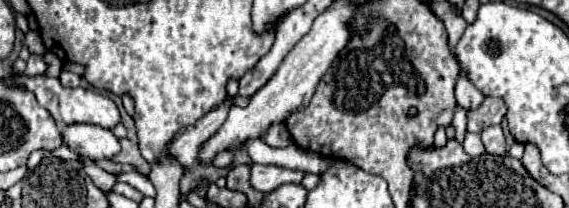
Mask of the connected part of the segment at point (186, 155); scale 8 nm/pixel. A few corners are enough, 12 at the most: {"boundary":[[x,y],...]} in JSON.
{"boundary":[[231,101],[181,129],[167,155],[193,167],[199,147],[223,125]]}

